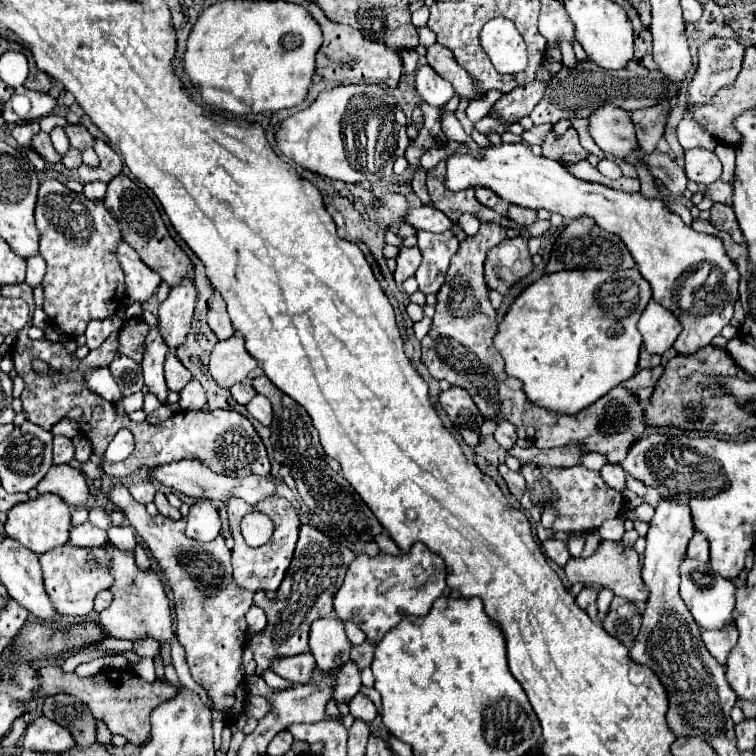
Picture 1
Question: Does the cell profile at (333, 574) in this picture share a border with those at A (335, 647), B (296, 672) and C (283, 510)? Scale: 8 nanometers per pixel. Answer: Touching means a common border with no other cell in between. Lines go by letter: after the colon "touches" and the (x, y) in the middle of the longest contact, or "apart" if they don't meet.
A: touches (310, 628)
B: touches (288, 656)
C: touches (291, 559)

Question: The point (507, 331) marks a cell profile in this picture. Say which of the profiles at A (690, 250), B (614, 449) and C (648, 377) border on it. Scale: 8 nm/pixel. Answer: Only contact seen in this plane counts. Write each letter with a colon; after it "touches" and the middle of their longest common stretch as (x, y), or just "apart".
A: touches (646, 281)
B: touches (590, 404)
C: touches (630, 378)

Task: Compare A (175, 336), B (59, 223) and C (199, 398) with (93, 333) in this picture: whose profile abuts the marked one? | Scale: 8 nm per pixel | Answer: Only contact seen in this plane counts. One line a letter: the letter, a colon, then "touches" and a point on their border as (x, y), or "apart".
A: apart
B: touches (97, 319)
C: apart

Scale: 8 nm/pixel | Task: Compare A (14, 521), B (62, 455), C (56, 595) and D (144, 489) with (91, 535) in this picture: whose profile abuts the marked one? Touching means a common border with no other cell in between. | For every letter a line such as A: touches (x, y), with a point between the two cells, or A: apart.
A: touches (69, 533)
B: apart
C: touches (84, 546)
D: apart

